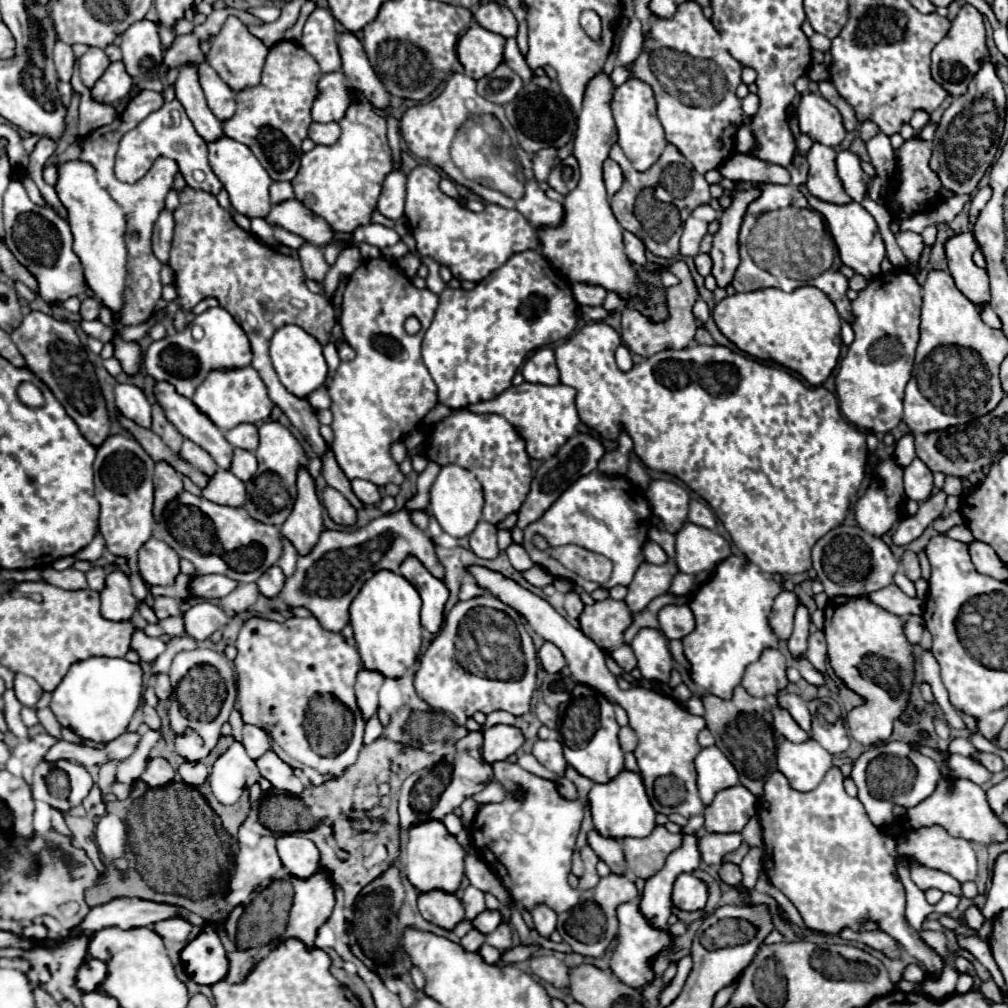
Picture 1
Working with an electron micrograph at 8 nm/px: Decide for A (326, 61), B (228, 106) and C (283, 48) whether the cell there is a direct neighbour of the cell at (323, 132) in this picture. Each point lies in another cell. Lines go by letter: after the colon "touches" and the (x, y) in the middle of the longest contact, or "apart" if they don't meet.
A: apart
B: apart
C: touches (307, 128)

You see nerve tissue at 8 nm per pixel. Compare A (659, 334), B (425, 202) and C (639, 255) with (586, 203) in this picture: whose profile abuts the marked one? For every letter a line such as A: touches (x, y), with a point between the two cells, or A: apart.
A: touches (651, 317)
B: touches (539, 238)
C: touches (625, 251)

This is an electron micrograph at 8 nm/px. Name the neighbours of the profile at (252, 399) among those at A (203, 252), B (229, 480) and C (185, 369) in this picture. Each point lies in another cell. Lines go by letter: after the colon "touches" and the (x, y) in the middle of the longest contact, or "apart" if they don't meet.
A: touches (263, 383)
B: apart
C: touches (216, 368)

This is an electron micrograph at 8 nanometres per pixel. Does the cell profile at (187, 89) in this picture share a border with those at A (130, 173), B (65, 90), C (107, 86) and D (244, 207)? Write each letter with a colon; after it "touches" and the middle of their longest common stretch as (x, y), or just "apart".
A: touches (190, 120)
B: apart
C: apart
D: touches (215, 139)

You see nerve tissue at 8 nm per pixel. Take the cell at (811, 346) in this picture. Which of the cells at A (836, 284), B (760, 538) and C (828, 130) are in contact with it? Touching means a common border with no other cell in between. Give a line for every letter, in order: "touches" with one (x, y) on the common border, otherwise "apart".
A: touches (827, 297)
B: touches (800, 377)
C: apart

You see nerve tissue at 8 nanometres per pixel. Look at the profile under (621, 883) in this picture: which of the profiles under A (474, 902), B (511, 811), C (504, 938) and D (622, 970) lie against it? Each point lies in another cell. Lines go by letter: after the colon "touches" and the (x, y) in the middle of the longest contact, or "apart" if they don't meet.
A: apart
B: touches (572, 907)
C: apart
D: touches (617, 916)

